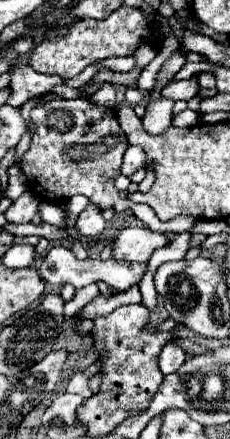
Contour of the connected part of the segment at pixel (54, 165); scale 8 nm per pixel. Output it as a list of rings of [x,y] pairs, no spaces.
[[[61,99],[37,105],[31,109],[31,121],[35,125],[31,147],[21,161],[21,169],[29,187],[43,197],[43,201],[63,203],[73,195],[85,195],[101,209],[115,209],[117,213],[131,209],[149,229],[159,233],[189,231],[196,222],[193,217],[177,216],[163,222],[147,204],[134,204],[119,197],[115,179],[123,161],[123,153],[129,147],[127,137],[119,129],[119,121],[113,113],[105,111],[89,99]]]

